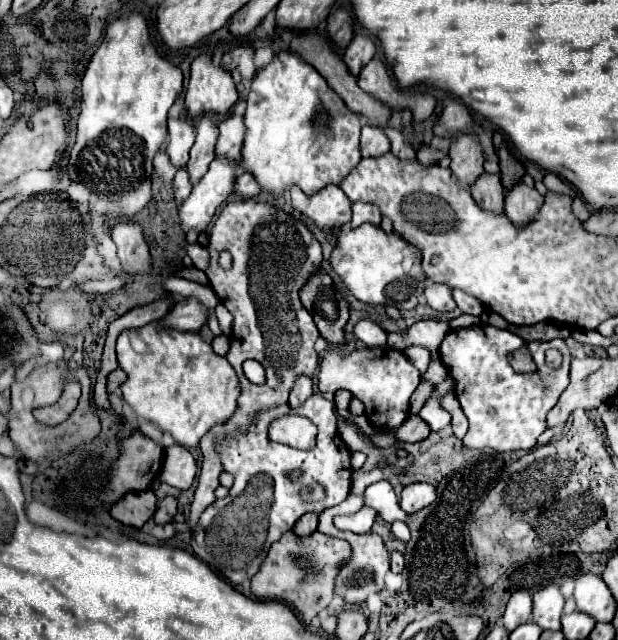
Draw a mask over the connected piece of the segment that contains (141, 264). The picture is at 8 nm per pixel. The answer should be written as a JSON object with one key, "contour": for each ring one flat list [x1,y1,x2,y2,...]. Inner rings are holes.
{"contour":[[117,222,111,228,111,238,117,244,117,254,123,266,123,272,137,276,151,270,149,248,143,240,141,226,133,222]]}

